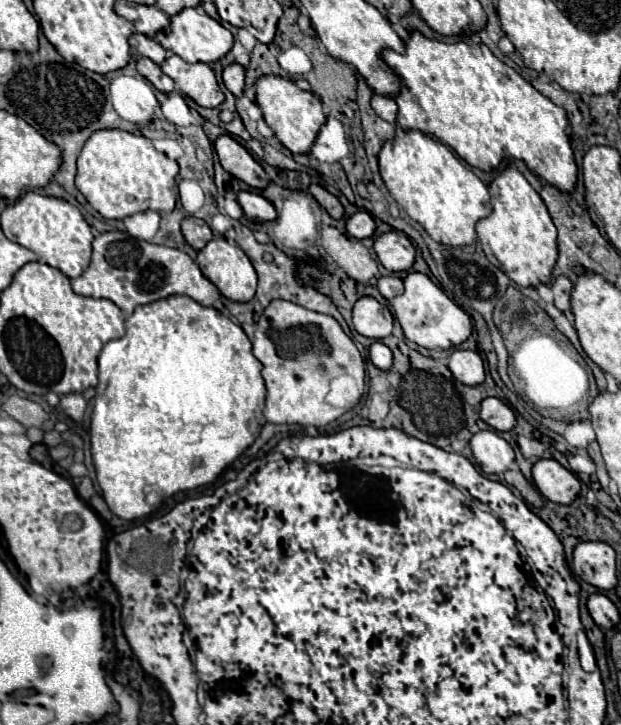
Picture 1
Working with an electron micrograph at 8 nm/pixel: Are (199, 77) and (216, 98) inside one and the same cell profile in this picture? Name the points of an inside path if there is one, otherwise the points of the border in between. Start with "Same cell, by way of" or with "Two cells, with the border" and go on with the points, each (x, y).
Same cell, by way of (207, 81)

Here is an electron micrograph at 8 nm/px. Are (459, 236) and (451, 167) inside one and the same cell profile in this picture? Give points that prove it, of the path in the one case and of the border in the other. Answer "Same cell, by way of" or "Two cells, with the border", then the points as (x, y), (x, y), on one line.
Same cell, by way of (452, 203)

